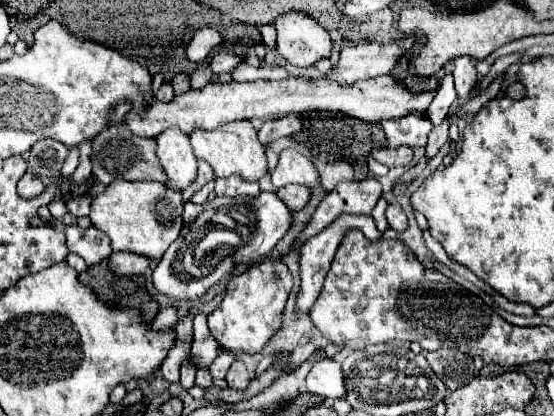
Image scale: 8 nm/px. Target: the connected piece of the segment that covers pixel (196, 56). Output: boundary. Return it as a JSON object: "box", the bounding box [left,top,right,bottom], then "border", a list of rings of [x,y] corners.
{"box":[187,27,223,63],"border":[[[205,27],[193,33],[193,39],[187,45],[187,59],[193,63],[201,63],[207,59],[207,55],[211,53],[211,49],[219,47],[223,43],[223,37],[219,31]]]}

